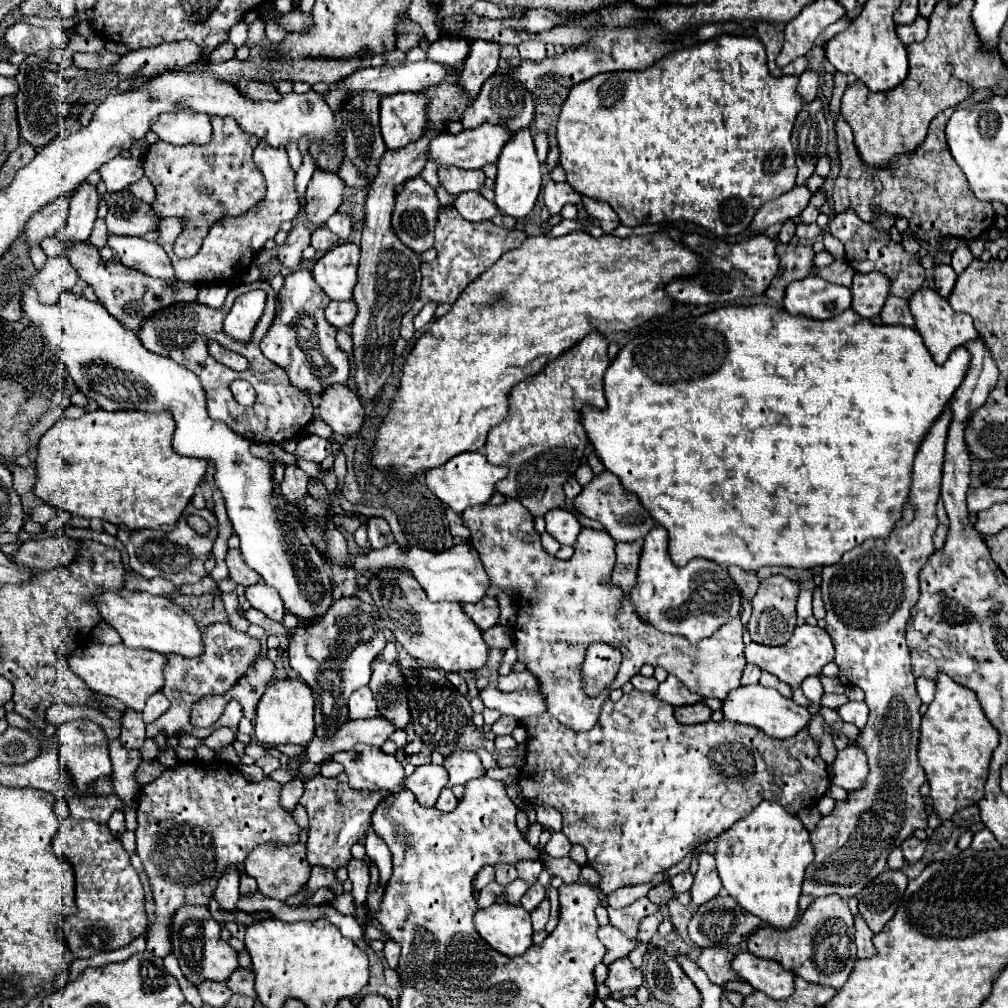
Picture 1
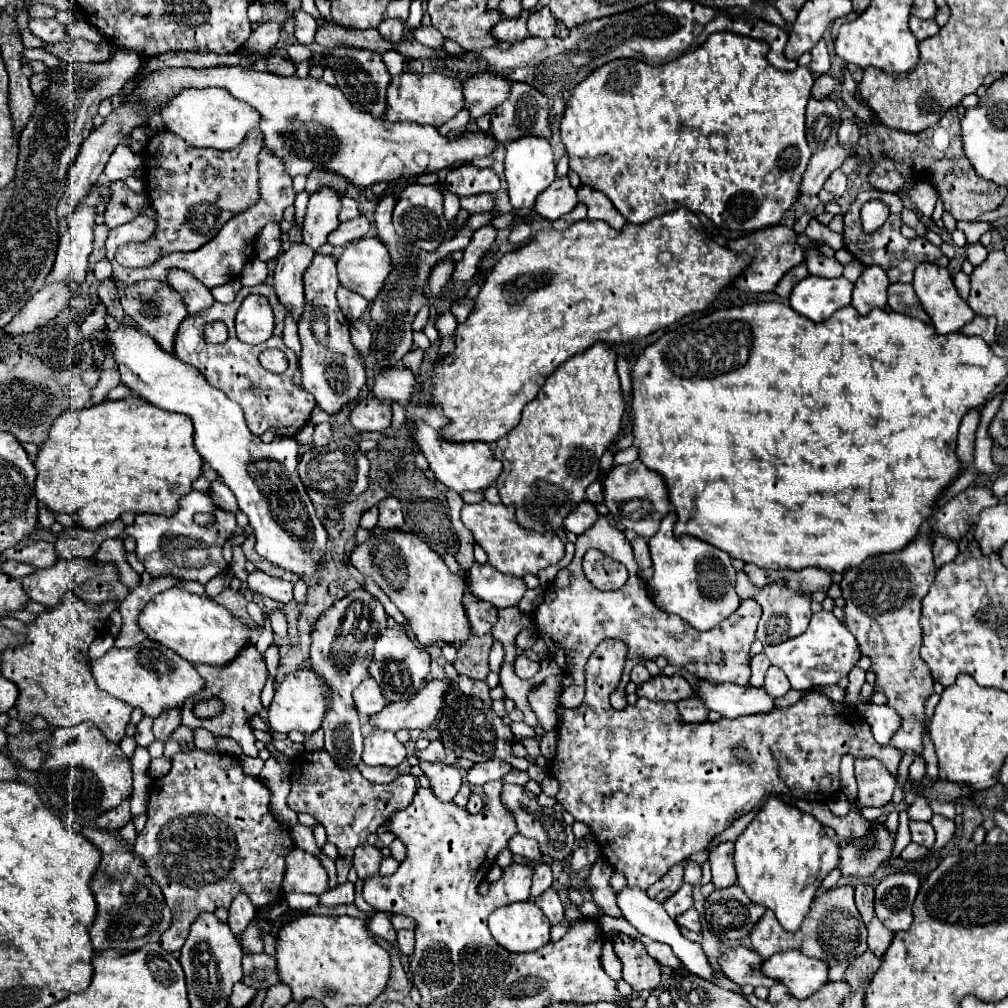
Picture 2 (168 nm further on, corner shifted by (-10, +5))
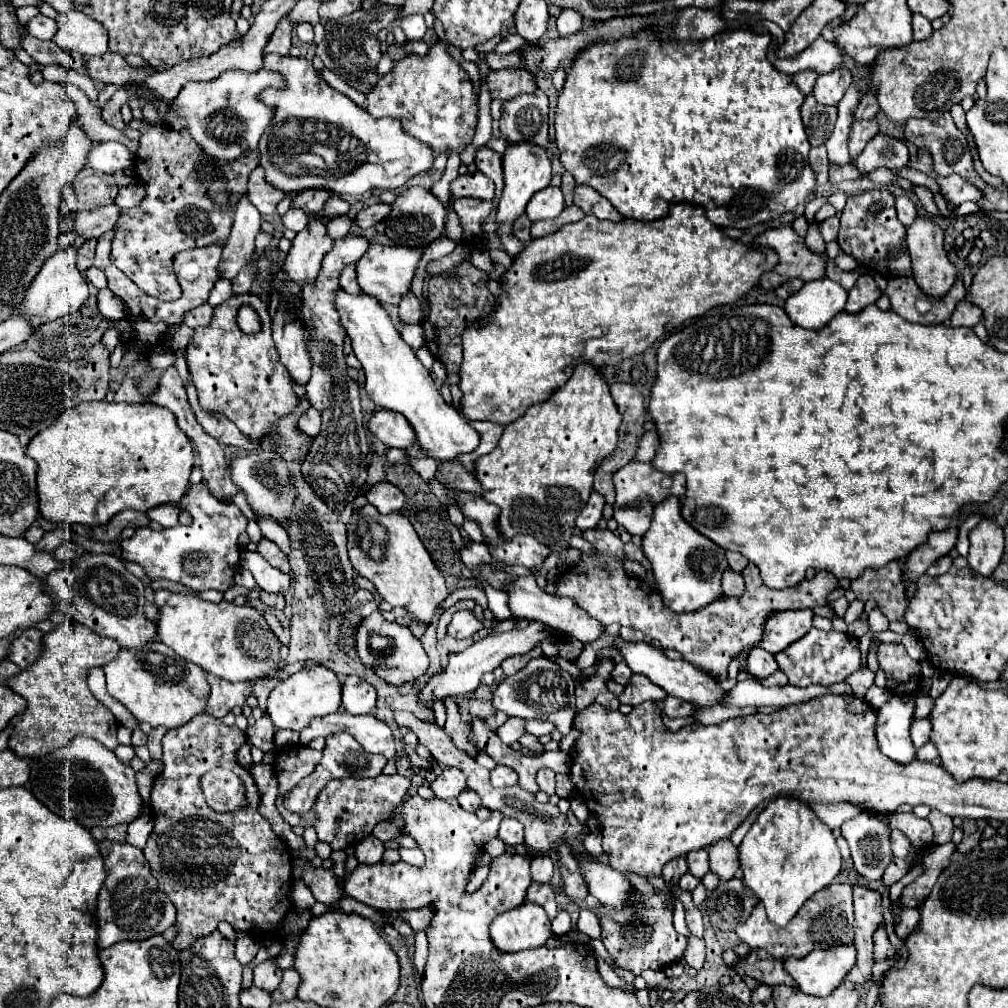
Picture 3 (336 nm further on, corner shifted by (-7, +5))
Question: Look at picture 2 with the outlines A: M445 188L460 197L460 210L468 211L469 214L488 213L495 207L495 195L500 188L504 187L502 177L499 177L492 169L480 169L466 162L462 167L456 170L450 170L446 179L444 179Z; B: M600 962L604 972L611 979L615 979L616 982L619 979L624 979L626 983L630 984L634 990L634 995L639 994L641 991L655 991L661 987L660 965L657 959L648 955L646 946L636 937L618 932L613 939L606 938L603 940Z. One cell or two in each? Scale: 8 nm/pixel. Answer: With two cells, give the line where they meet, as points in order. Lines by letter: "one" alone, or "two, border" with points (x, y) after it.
A: two, border (494, 196), (490, 193), (480, 193), (461, 198)
B: two, border (611, 940), (613, 952), (621, 963), (622, 978)

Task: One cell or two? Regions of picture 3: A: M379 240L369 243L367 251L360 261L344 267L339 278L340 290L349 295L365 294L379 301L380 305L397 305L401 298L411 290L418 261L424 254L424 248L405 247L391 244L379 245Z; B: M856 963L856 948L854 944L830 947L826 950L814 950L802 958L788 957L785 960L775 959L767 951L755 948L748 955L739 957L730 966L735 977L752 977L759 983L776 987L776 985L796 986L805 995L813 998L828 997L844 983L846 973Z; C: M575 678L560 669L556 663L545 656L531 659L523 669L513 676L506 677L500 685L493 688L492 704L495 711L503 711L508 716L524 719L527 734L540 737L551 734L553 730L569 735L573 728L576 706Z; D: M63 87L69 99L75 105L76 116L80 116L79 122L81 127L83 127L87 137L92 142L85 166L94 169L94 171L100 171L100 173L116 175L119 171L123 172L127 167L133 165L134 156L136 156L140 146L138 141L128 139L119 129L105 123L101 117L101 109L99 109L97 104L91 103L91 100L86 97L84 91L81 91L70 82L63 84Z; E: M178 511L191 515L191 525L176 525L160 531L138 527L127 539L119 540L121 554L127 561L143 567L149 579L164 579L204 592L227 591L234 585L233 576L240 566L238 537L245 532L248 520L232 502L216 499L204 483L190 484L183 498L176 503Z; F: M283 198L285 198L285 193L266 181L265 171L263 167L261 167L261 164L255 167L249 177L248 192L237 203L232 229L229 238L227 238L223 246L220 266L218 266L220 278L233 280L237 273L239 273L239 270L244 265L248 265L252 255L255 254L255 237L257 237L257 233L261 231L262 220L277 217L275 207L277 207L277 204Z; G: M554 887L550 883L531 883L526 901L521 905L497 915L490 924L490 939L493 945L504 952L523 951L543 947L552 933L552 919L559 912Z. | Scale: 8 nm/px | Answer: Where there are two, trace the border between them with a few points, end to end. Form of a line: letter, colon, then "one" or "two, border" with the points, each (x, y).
A: two, border (356, 263), (354, 266), (355, 278), (361, 292)
B: two, border (783, 960), (783, 967), (796, 985)
C: two, border (524, 720), (530, 717), (540, 718), (550, 722), (554, 729)
D: two, border (92, 142), (108, 139), (116, 140), (133, 156)
E: one
F: two, border (247, 194), (248, 201), (262, 219)
G: two, border (526, 901), (535, 902), (551, 920)

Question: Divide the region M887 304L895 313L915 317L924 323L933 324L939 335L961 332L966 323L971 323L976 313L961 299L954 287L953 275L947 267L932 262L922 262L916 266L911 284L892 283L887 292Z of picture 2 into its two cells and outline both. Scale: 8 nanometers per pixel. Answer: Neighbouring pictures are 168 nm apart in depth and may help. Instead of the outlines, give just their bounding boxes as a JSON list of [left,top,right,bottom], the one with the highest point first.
[[911,262,976,335],[887,283,931,324]]

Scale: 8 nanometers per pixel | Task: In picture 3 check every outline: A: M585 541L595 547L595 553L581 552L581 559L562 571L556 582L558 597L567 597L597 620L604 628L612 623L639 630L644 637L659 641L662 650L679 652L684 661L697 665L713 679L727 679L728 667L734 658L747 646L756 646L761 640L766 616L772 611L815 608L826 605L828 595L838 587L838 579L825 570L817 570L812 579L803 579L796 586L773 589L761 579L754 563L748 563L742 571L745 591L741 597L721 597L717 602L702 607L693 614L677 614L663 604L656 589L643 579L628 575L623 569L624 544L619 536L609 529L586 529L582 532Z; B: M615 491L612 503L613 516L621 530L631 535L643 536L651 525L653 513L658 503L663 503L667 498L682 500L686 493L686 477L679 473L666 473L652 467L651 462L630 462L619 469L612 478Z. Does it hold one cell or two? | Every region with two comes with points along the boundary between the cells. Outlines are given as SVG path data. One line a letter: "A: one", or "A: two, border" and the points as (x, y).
A: one
B: one

